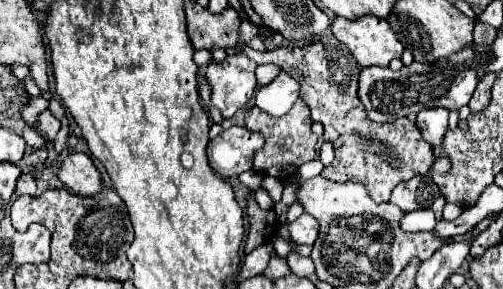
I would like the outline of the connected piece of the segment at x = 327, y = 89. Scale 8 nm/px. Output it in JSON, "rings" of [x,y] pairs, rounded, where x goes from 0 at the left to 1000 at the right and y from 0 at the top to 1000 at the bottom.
{"rings":[[[648,114],[636,142],[600,170],[588,156],[549,163],[537,190],[537,218],[549,218],[565,253],[596,287],[596,343],[616,370],[620,412],[644,433],[644,488],[660,495],[668,529],[660,571],[640,592],[644,619],[724,633],[744,696],[763,702],[795,626],[819,619],[823,606],[847,606],[855,592],[863,529],[827,426],[799,405],[787,433],[751,433],[728,405],[708,329],[716,225],[692,170],[668,142],[668,128]]]}

